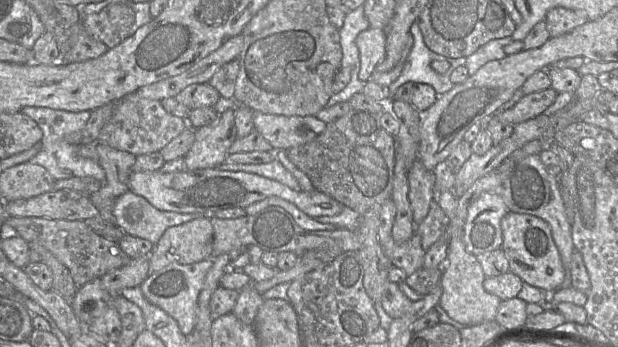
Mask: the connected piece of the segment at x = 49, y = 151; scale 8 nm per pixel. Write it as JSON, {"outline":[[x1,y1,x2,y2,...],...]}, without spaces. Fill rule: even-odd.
{"outline":[[24,107,21,113,33,119,43,132,40,140,40,151,29,160,32,164,43,166,55,180,71,177,92,177,103,184,105,172,96,160,82,157,77,152,77,146,65,141,65,137,71,133,80,131,86,125,91,111,70,112,56,110,48,107]]}

